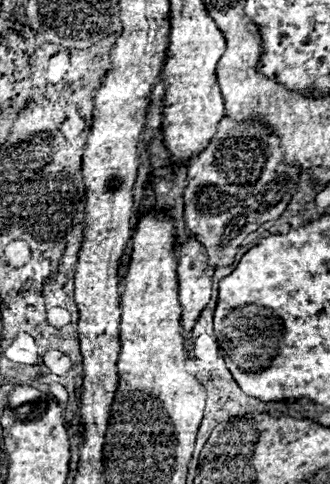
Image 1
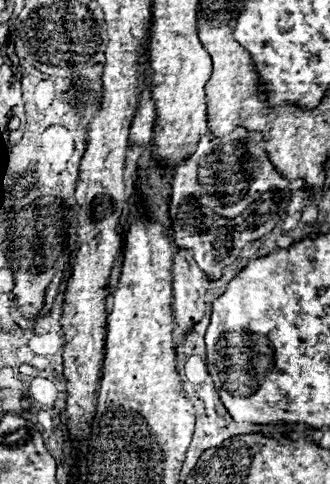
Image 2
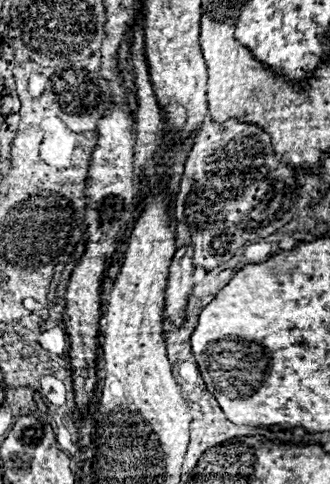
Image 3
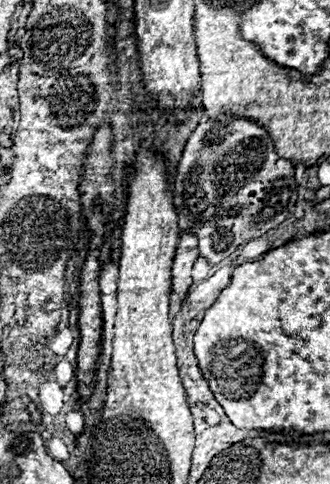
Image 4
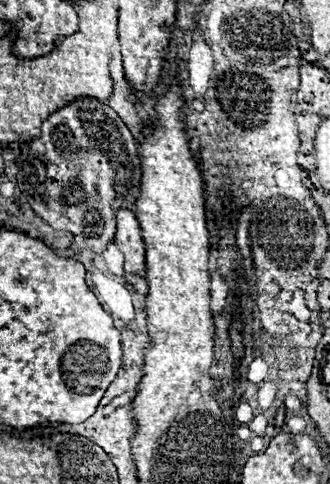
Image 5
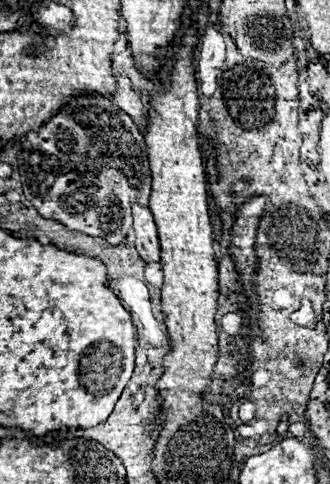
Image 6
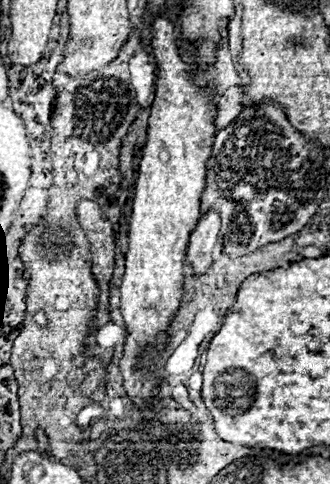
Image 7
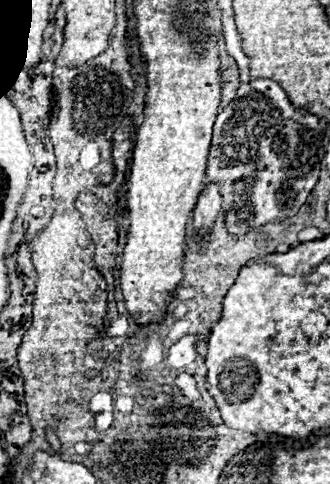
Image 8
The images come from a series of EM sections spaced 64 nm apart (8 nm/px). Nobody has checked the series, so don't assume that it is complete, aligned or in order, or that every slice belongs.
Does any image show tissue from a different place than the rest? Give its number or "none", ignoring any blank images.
none

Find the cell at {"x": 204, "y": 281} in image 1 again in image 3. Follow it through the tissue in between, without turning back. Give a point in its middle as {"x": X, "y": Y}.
{"x": 179, "y": 292}

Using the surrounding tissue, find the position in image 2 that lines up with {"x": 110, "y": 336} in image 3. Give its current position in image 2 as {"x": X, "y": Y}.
{"x": 114, "y": 330}

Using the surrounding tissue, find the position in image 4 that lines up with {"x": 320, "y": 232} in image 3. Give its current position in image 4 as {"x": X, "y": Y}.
{"x": 312, "y": 232}

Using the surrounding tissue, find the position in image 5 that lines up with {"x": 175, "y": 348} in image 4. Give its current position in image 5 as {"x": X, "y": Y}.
{"x": 143, "y": 347}

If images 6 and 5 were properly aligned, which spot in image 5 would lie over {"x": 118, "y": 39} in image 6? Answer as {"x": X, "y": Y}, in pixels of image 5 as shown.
{"x": 112, "y": 39}

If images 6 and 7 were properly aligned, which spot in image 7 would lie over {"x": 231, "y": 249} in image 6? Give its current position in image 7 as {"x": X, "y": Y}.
{"x": 110, "y": 258}

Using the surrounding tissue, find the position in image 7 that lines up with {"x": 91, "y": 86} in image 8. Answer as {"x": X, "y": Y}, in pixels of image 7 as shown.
{"x": 99, "y": 94}

